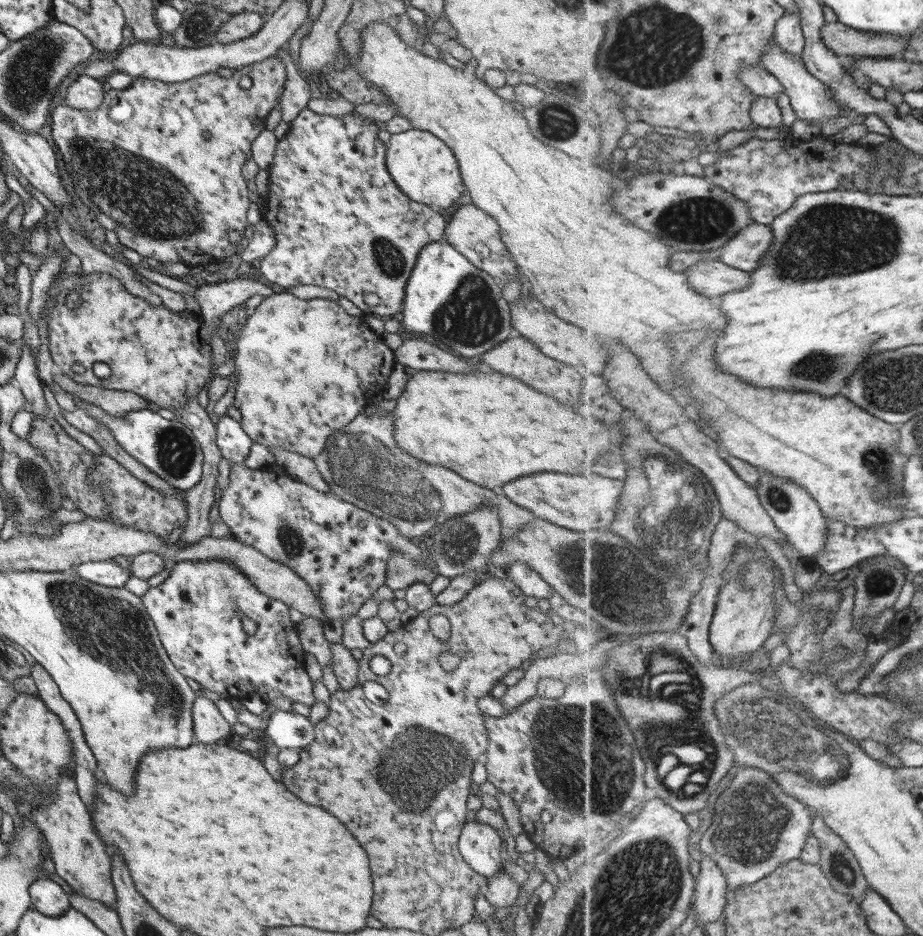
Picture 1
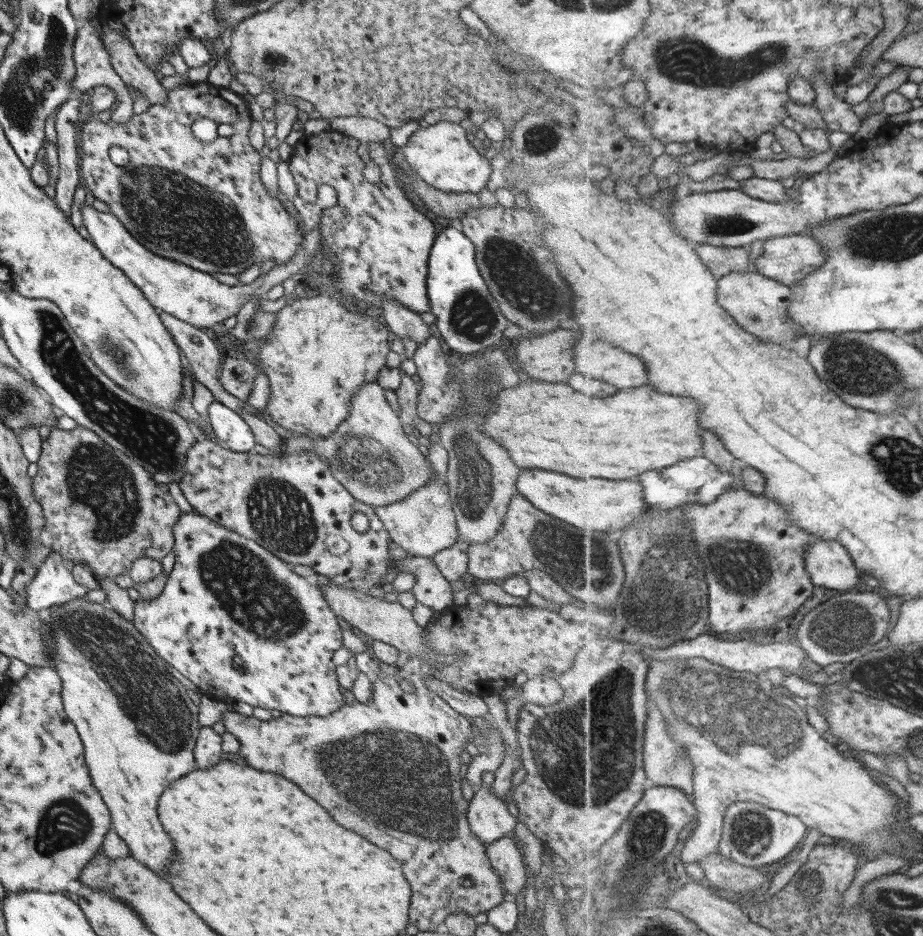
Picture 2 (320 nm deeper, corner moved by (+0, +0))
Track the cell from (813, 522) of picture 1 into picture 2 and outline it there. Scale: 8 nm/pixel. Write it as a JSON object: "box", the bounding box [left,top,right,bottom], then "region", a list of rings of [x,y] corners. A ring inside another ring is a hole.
{"box":[806,537,864,592],"region":[[[815,537],[806,549],[806,569],[817,586],[843,592],[864,590],[862,573],[854,558],[847,547],[836,540]]]}

